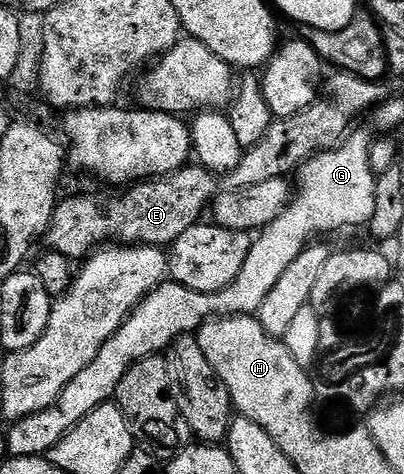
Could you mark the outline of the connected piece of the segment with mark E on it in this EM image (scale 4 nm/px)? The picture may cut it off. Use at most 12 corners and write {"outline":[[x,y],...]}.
{"outline":[[188,164],[120,198],[67,198],[46,245],[170,248],[220,193]]}

